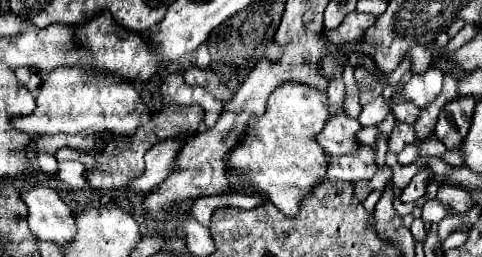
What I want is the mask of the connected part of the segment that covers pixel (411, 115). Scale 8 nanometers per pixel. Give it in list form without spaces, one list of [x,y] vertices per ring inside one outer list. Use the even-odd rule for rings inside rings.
[[[400,89],[393,96],[392,110],[395,117],[402,117],[408,123],[416,123],[416,119],[420,117],[420,109],[414,103],[404,103],[400,99]]]

